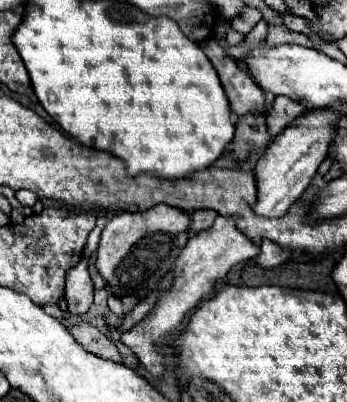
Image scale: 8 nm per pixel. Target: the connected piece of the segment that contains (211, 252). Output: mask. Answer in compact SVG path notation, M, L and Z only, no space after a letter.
M218 217L214 221L214 225L202 233L196 233L194 237L190 237L188 245L180 251L176 265L174 265L174 285L172 289L164 291L162 297L158 299L156 307L150 311L148 317L144 317L134 329L126 331L120 335L120 341L130 347L136 357L140 359L140 363L146 367L148 373L152 375L162 375L164 373L164 357L162 353L156 349L156 341L160 341L162 337L168 337L174 333L174 329L180 327L184 315L196 307L196 303L208 295L214 289L214 283L222 277L226 277L226 273L230 271L230 267L234 267L236 263L254 259L258 255L258 245L244 237L244 233L238 231L236 227L236 217Z

